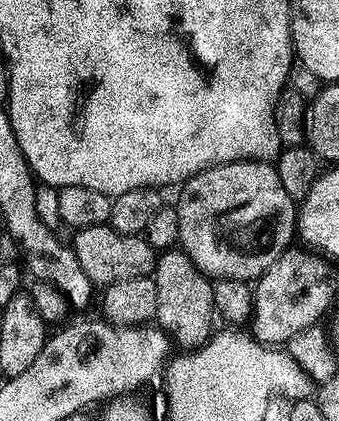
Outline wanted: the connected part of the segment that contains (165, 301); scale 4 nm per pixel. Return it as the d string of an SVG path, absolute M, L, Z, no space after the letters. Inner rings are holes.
M176 247L158 254L153 276L157 283L157 325L165 333L183 343L182 348L190 351L199 348L211 338L211 317L216 316L213 303L213 281L202 273L184 253Z

